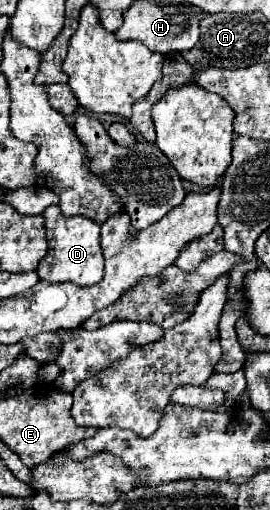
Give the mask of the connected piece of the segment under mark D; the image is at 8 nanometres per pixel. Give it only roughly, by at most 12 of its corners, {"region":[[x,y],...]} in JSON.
{"region":[[43,211],[49,251],[37,275],[91,287],[103,279],[99,223]]}

